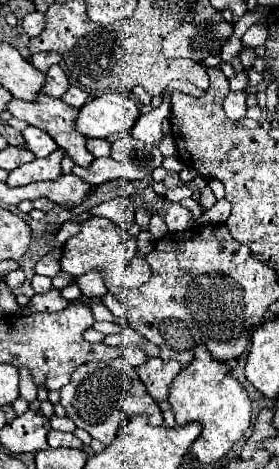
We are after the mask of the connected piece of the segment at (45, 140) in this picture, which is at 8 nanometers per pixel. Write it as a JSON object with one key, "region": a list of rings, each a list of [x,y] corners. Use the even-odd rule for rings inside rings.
{"region":[[[28,126],[26,130],[22,130],[22,136],[24,136],[24,140],[26,140],[26,146],[36,154],[36,156],[48,156],[48,154],[52,154],[56,148],[58,148],[58,144],[44,132],[44,130],[40,130],[40,128],[34,128],[34,126]]]}

